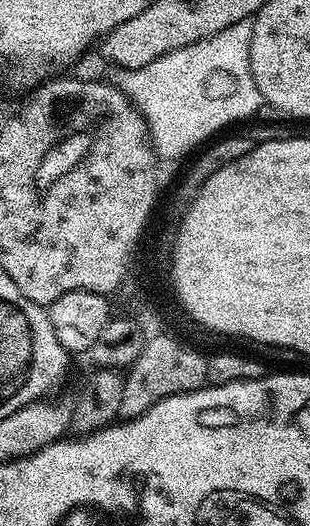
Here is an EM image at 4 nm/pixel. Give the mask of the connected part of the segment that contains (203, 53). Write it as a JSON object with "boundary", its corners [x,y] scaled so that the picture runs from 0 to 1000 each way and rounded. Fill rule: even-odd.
{"boundary":[[[803,40],[765,42],[690,72],[661,72],[616,87],[542,99],[490,114],[490,122],[465,122],[465,129],[377,135],[381,143],[361,148],[365,162],[394,171],[406,188],[452,211],[484,253],[484,266],[503,266],[500,278],[516,278],[516,289],[548,285],[542,241],[600,243],[623,230],[658,230],[668,241],[716,243],[723,224],[677,224],[677,194],[665,196],[665,163],[677,163],[677,156],[690,156],[690,163],[716,156],[716,148],[703,148],[703,133],[690,133],[716,129],[710,114],[723,114],[723,133],[787,141],[781,125],[768,125],[761,133],[748,129],[748,103],[768,103],[768,114],[781,114],[781,99],[806,95],[816,59],[819,51]]]}

